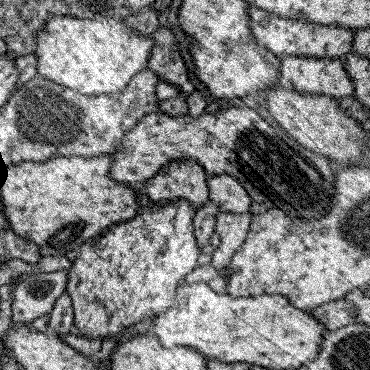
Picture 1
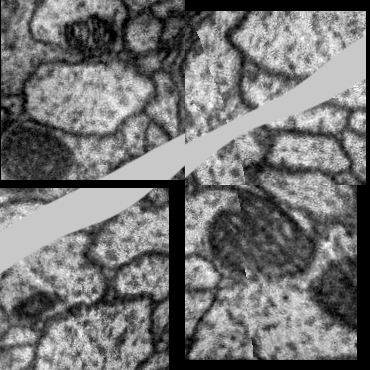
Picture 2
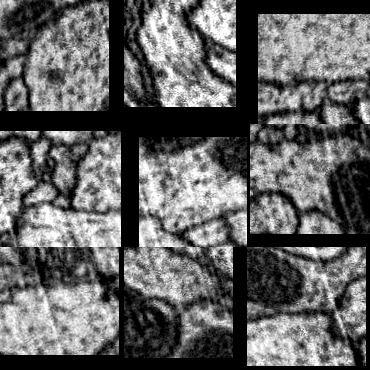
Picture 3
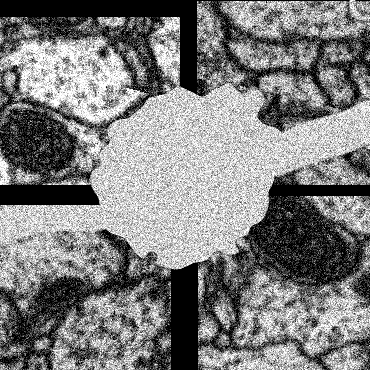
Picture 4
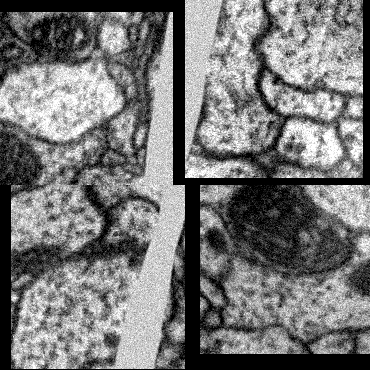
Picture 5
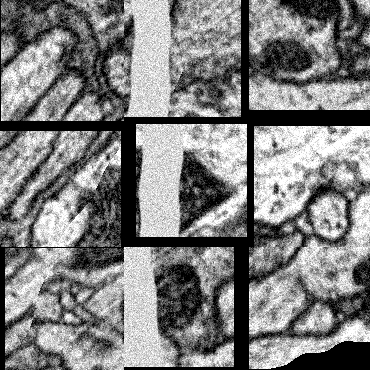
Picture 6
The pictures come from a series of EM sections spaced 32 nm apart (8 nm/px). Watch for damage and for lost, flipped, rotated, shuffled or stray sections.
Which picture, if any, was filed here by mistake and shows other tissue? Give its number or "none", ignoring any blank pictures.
6

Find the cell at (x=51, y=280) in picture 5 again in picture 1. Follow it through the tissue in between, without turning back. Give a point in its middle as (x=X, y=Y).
(x=131, y=270)

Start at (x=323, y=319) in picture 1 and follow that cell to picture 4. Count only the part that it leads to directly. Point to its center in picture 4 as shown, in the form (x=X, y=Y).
(x=352, y=359)

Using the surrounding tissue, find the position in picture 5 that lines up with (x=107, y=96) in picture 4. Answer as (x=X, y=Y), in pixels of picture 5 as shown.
(x=72, y=115)

